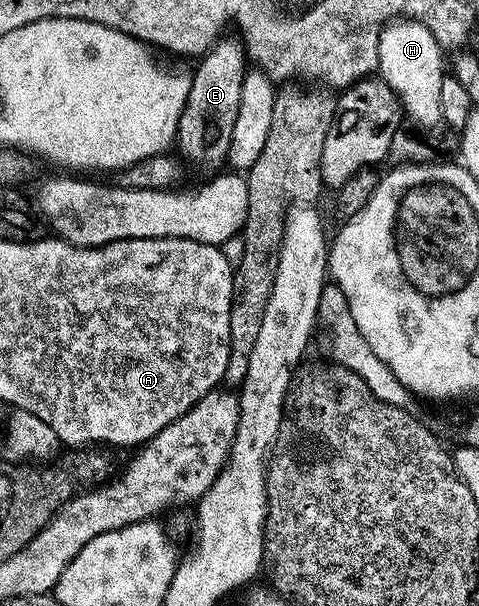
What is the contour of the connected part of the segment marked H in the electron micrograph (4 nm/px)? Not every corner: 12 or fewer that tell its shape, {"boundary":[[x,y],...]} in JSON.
{"boundary":[[388,22],[378,74],[423,129],[442,122],[443,49],[424,23]]}

